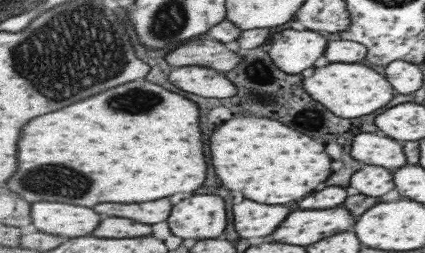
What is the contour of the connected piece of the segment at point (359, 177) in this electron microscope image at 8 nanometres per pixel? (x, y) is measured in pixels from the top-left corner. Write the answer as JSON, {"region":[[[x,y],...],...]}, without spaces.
{"region":[[[366,165],[352,176],[352,186],[360,190],[360,194],[381,197],[396,188],[394,171],[376,165]]]}

